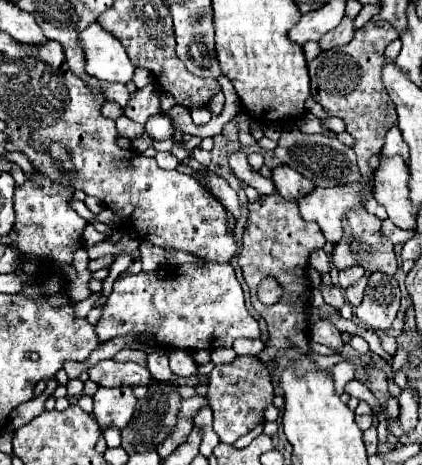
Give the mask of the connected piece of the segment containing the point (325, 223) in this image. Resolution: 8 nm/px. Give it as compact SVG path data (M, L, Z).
M349 183L349 185L337 185L337 187L317 187L309 195L299 199L299 209L301 217L305 221L315 221L327 241L337 243L343 237L341 229L341 217L345 215L347 209L353 207L363 207L365 197L371 195L373 189L361 189L359 183Z

